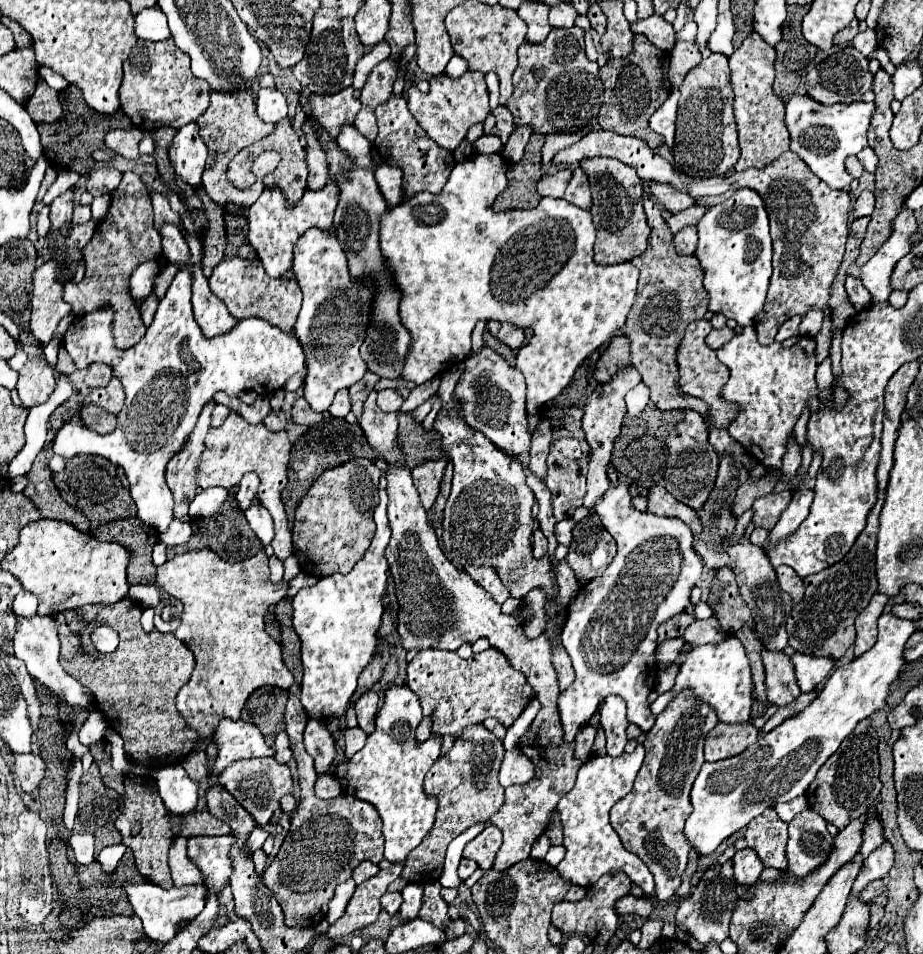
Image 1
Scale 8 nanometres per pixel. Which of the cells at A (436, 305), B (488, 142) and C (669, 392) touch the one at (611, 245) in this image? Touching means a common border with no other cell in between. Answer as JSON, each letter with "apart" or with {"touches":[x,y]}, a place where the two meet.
{"A":{"touches":[593,246]},"B":"apart","C":{"touches":[648,226]}}

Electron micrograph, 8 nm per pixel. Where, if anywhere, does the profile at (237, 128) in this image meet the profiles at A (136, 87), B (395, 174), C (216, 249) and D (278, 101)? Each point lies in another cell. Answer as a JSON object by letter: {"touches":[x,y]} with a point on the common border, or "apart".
{"A":{"touches":[206,107]},"B":"apart","C":{"touches":[212,199]},"D":{"touches":[259,116]}}

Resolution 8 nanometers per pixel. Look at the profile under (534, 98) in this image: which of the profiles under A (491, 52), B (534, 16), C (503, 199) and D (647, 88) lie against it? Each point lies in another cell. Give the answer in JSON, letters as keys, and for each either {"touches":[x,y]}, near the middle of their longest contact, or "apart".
{"A":{"touches":[513,72]},"B":{"touches":[540,41]},"C":{"touches":[538,133]},"D":{"touches":[603,97]}}

